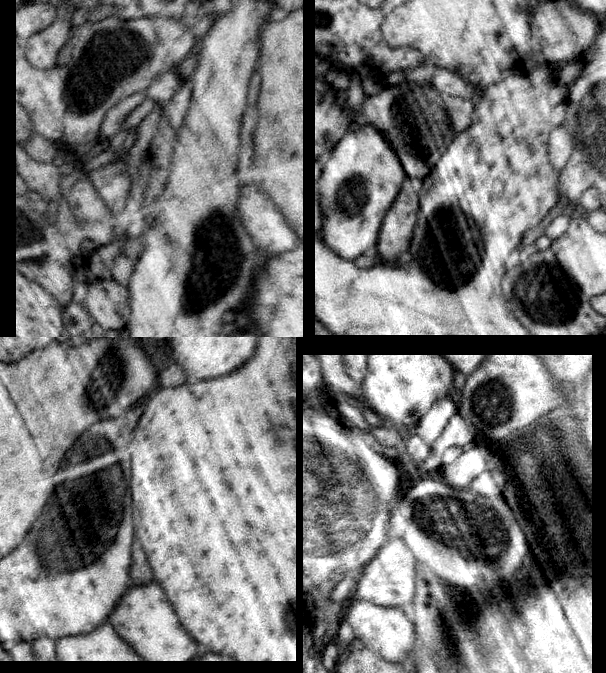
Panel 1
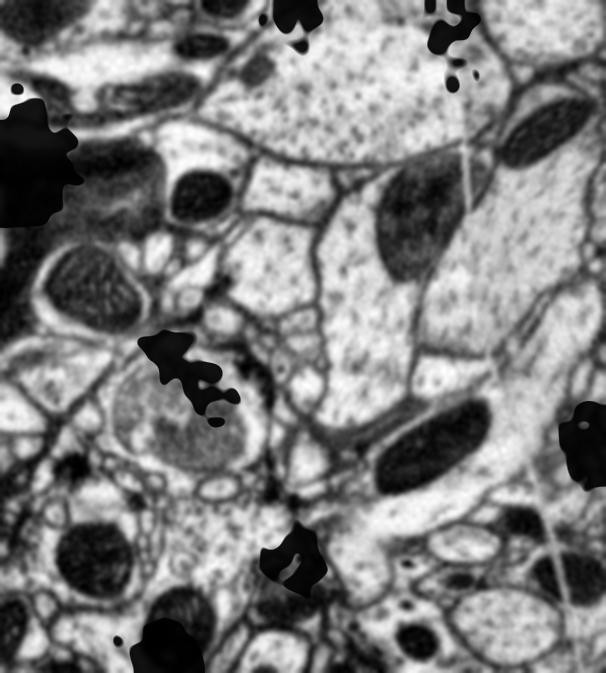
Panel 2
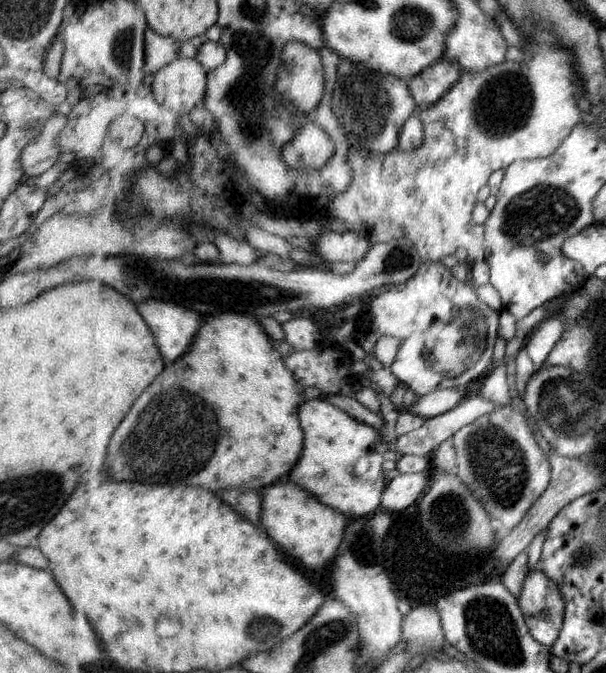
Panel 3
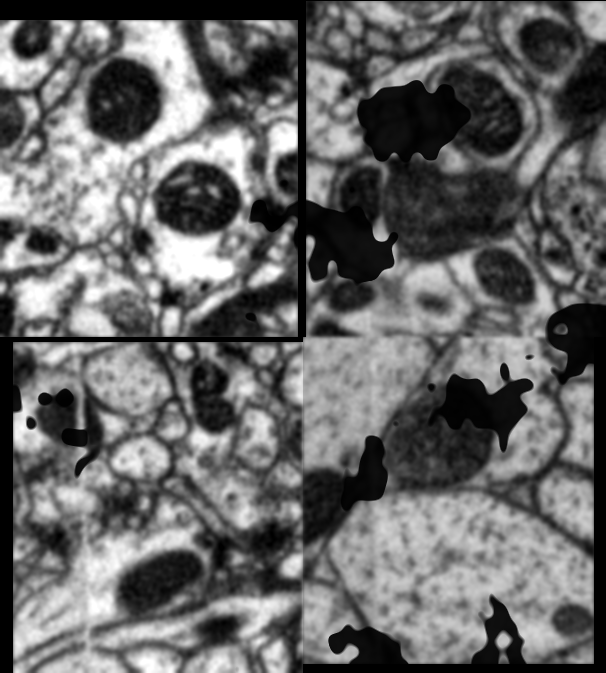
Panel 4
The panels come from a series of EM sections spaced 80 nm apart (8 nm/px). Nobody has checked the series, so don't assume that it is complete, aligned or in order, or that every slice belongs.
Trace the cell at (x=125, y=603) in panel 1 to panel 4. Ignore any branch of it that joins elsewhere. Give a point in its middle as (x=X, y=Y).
(x=581, y=507)

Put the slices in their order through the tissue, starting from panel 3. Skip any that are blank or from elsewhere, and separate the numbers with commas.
3, 4, 2, 1

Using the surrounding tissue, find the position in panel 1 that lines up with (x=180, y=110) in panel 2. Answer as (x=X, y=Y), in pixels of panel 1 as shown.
(x=586, y=377)

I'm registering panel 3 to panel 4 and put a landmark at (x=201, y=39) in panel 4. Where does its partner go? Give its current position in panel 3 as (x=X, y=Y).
(x=597, y=63)

